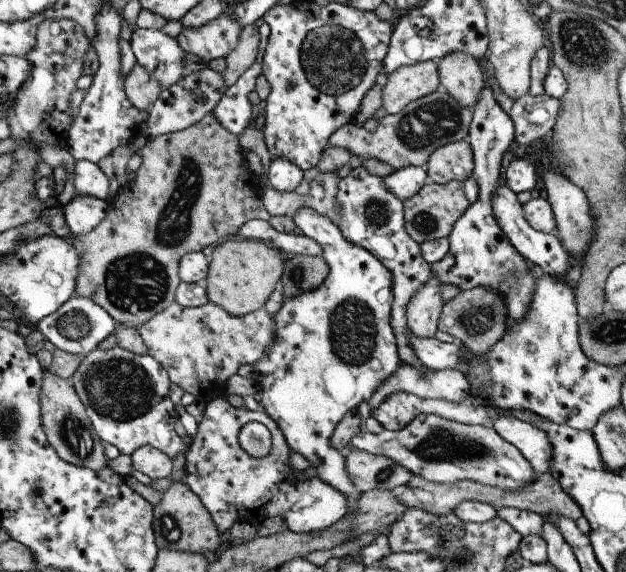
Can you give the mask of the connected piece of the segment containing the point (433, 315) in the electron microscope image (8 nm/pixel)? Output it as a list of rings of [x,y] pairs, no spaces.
[[[433,275],[410,299],[406,307],[408,328],[418,338],[435,338],[439,316],[444,306],[441,287],[443,284]]]

